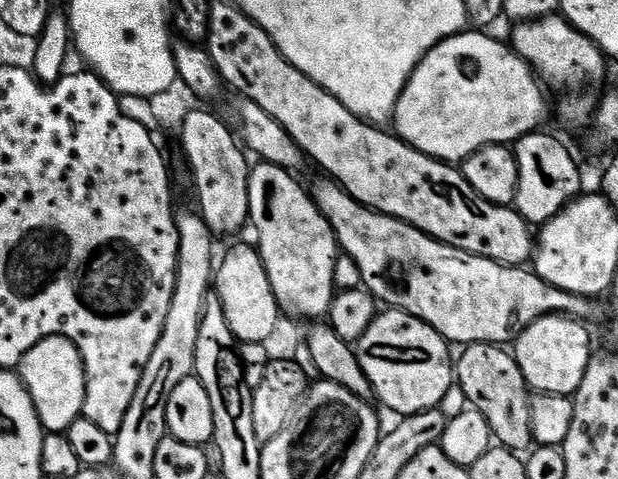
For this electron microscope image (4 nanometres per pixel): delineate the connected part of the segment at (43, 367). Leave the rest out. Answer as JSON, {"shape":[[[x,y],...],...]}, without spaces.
{"shape":[[[58,334],[44,338],[21,357],[19,373],[21,383],[27,388],[31,400],[35,404],[35,412],[39,416],[41,425],[48,433],[64,434],[76,418],[82,417],[85,398],[85,365],[79,356],[79,348],[75,348],[75,344],[71,340],[67,340]]]}

